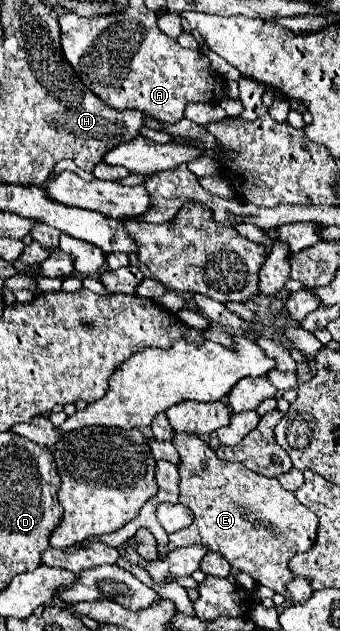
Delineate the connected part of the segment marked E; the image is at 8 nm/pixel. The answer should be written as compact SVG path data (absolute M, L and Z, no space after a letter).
M174 432L172 446L180 454L180 504L194 512L194 520L190 526L174 532L168 536L166 550L172 552L174 548L182 546L206 546L208 550L220 552L232 568L238 568L250 574L258 584L268 586L282 596L286 596L286 584L292 580L292 572L288 570L288 558L296 552L304 552L312 548L316 538L316 514L310 512L304 504L298 502L296 494L282 488L278 478L266 478L252 470L246 470L240 462L224 462L216 456L216 452L198 436Z

